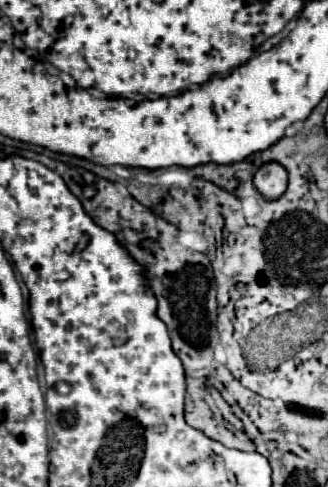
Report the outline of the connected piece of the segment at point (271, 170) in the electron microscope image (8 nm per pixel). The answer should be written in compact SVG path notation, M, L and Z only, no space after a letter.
M267 163L255 173L253 185L267 201L275 201L287 189L287 171L279 163Z

